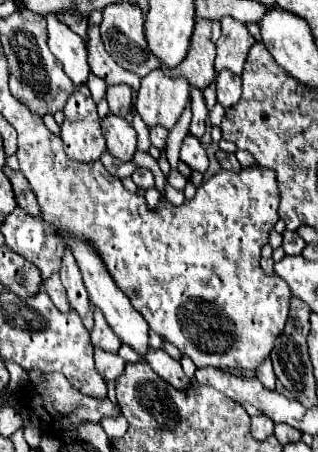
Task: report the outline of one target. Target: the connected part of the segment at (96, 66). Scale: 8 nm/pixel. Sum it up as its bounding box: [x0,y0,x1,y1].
[86,27,139,89]

